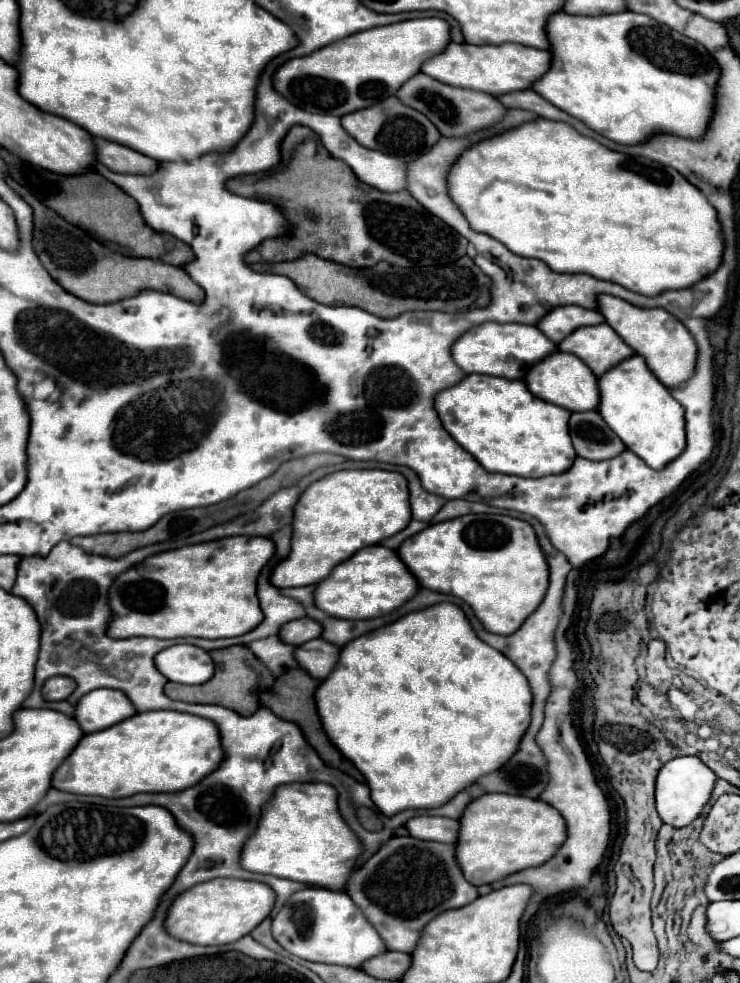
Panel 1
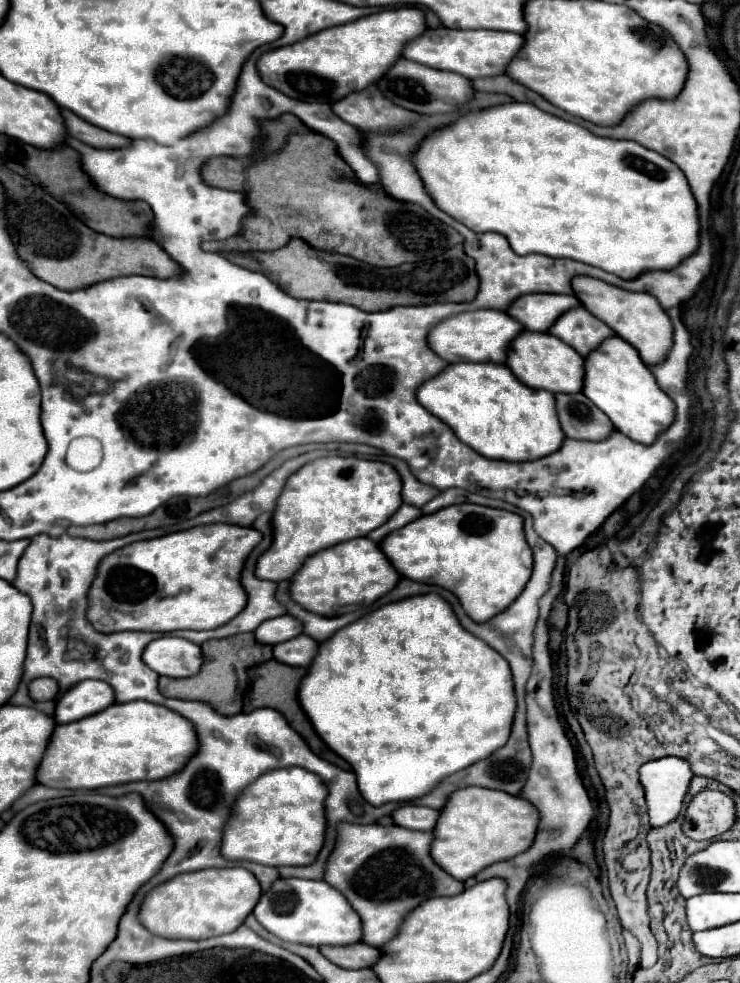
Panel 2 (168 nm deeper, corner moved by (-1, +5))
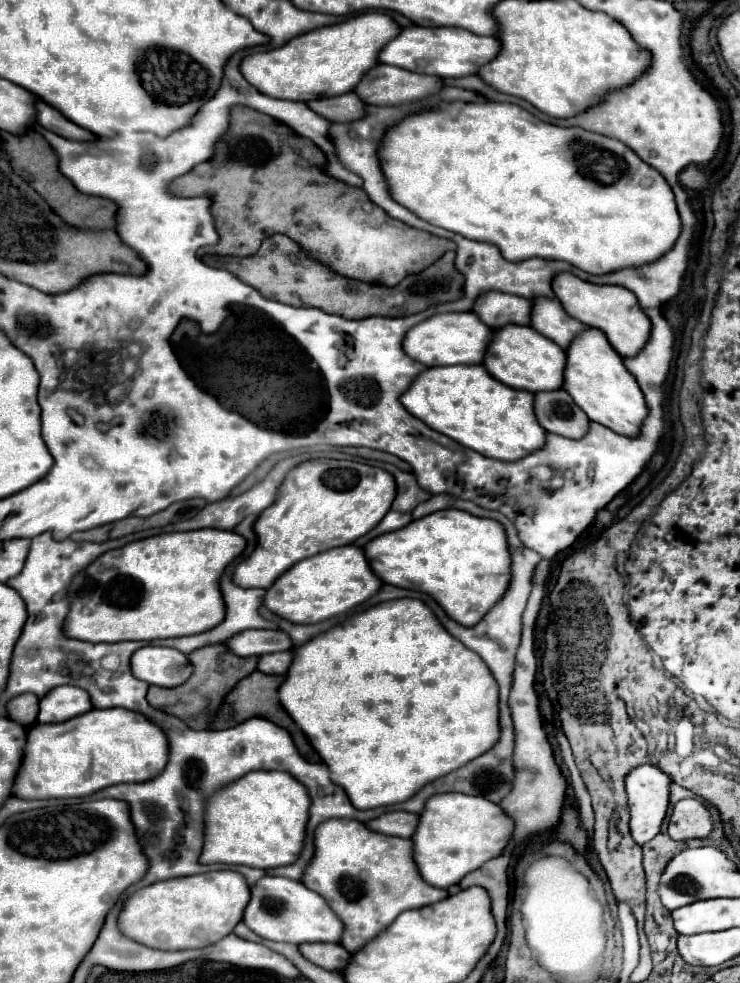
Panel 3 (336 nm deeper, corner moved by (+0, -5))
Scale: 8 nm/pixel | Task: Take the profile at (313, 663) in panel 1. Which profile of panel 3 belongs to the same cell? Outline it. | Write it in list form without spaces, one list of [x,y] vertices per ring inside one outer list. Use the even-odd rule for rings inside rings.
[[[292,650],[276,652],[276,654],[264,654],[264,656],[260,656],[258,670],[264,672],[264,674],[280,674],[280,676],[284,676],[288,672],[290,664],[292,664],[292,658],[294,658]]]

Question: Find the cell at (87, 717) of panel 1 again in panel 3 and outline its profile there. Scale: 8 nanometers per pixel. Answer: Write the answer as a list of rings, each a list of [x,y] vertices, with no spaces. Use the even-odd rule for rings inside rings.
[[[58,686],[40,700],[40,724],[56,724],[90,712],[92,700],[86,690],[76,686]]]

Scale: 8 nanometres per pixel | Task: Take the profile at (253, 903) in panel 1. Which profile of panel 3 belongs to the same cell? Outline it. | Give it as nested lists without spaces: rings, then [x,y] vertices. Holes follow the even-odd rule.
[[[232,870],[206,872],[186,878],[172,878],[150,884],[132,894],[120,916],[118,926],[124,936],[156,950],[206,948],[228,936],[242,920],[248,906],[250,886],[246,878]]]

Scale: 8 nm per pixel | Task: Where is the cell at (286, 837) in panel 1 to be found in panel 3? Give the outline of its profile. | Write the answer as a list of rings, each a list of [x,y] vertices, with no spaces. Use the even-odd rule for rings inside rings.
[[[250,772],[216,792],[206,804],[206,840],[202,864],[244,864],[250,868],[280,868],[300,858],[312,800],[308,788],[288,772]]]

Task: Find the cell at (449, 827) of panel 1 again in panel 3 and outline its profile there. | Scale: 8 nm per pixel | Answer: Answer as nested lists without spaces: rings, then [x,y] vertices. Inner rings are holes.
[[[388,812],[382,814],[376,820],[366,822],[368,828],[388,834],[388,836],[400,836],[400,838],[410,838],[416,832],[420,816],[418,814],[410,814],[410,812]]]

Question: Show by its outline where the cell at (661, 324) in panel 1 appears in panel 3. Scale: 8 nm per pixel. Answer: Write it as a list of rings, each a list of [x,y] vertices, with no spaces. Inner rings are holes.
[[[558,274],[556,280],[552,282],[554,294],[558,296],[560,304],[564,306],[564,310],[584,322],[590,328],[598,328],[606,334],[608,342],[612,344],[612,348],[622,356],[622,358],[632,358],[638,356],[640,348],[644,348],[644,344],[648,342],[652,324],[650,320],[644,316],[644,310],[638,304],[638,298],[634,296],[634,292],[620,288],[620,286],[596,286],[590,282],[580,280],[574,274]]]

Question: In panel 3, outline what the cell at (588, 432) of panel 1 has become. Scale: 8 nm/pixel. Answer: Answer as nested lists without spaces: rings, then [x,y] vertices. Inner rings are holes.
[[[554,390],[554,392],[538,392],[536,402],[534,402],[536,418],[544,430],[578,440],[582,438],[588,428],[590,420],[584,414],[580,406],[568,396],[566,390]]]

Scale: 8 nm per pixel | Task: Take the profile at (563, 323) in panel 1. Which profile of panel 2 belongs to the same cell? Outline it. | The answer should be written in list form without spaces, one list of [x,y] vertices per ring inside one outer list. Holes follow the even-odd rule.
[[[525,294],[511,302],[505,310],[525,330],[547,332],[549,326],[569,308],[581,306],[571,294]]]

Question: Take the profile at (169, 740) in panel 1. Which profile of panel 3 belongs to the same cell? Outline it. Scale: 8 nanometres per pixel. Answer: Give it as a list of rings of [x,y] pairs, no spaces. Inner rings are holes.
[[[112,708],[90,710],[62,724],[34,724],[12,794],[24,800],[84,798],[124,782],[154,780],[168,764],[168,738],[144,714]]]

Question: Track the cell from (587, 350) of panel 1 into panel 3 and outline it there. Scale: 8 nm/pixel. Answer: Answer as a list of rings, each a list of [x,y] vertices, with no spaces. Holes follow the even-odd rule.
[[[534,298],[532,302],[532,328],[556,342],[562,350],[568,350],[572,340],[584,330],[588,330],[586,324],[580,324],[580,320],[568,316],[558,300]]]

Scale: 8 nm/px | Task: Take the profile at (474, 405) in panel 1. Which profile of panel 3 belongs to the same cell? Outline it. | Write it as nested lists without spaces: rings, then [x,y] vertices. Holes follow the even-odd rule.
[[[482,364],[428,368],[400,398],[412,416],[436,432],[450,436],[486,458],[502,462],[522,460],[546,444],[546,432],[536,424],[536,414],[532,412],[532,400],[532,392],[514,390],[498,382]]]

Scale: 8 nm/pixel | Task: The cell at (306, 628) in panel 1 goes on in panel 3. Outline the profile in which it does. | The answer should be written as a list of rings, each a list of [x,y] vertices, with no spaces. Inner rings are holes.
[[[246,630],[226,644],[238,656],[264,656],[294,648],[290,636],[282,630]]]

